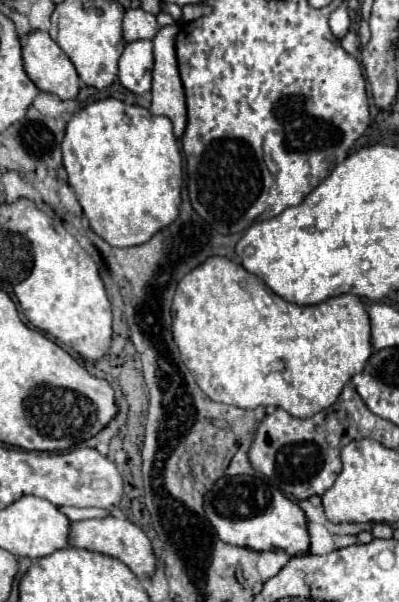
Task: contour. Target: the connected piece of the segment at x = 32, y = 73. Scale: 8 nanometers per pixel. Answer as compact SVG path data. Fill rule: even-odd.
M33 32L23 48L27 76L39 90L61 100L73 100L79 94L79 74L65 52L47 32Z

